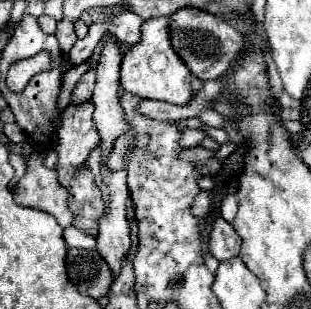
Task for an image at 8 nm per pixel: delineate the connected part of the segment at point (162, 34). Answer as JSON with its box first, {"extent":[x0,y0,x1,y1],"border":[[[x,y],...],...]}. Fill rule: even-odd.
{"extent":[121,18,193,106],"border":[[[151,18],[143,22],[141,42],[131,46],[131,50],[123,58],[121,88],[139,98],[185,106],[191,100],[191,80],[193,80],[193,74],[181,62],[181,58],[177,56],[177,52],[169,42],[169,18]]]}

